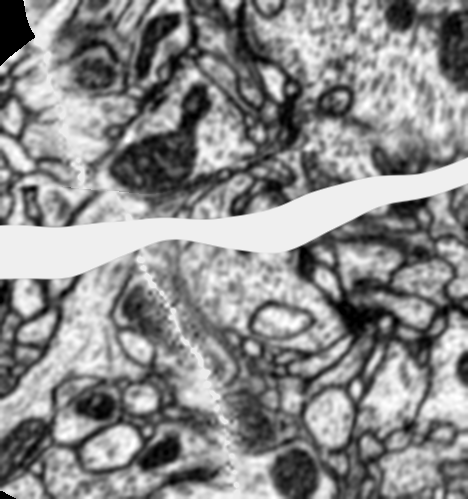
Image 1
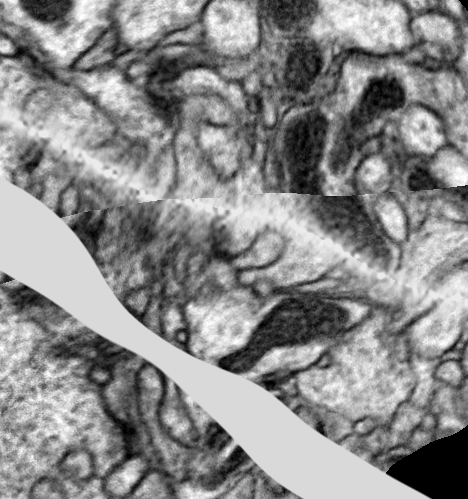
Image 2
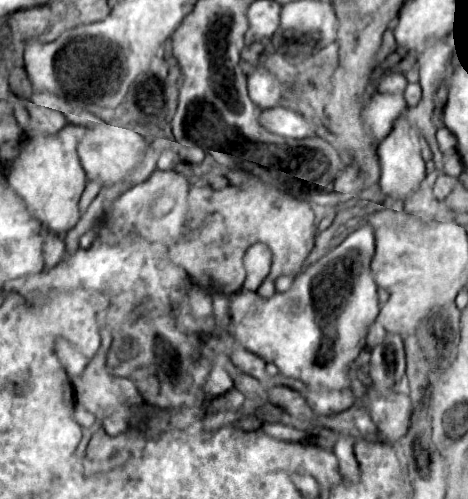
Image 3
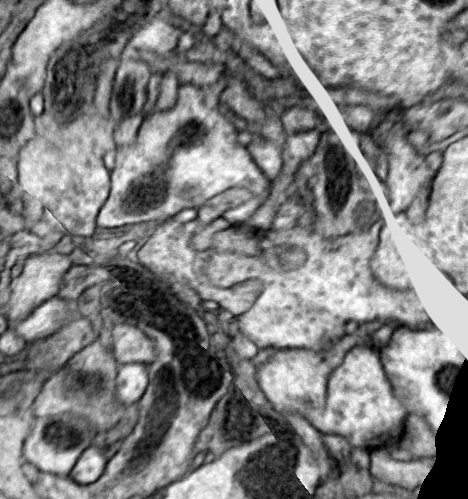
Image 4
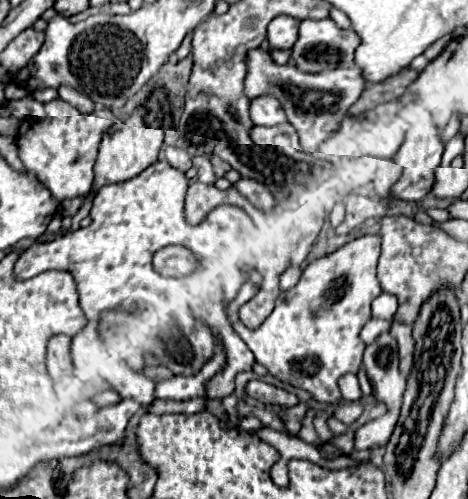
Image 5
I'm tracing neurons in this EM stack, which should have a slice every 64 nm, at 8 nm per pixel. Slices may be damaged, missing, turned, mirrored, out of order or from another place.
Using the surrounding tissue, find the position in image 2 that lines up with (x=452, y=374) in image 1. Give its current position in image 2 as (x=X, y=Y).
(x=81, y=7)

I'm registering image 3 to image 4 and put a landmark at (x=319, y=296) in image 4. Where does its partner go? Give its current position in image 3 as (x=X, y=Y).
(x=126, y=255)

